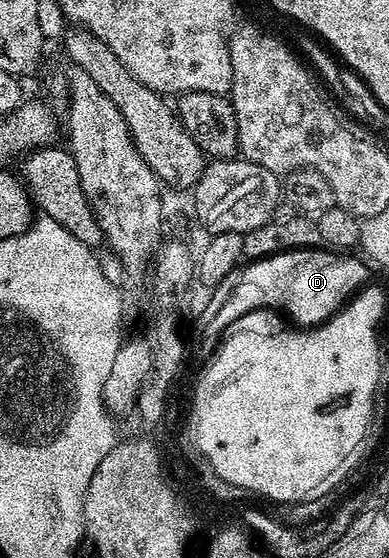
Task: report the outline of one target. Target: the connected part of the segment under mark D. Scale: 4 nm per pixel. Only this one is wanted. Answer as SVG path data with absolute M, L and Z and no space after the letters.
M321 247L294 248L263 259L252 260L246 265L238 272L236 283L224 298L223 306L205 321L207 323L199 337L197 349L201 359L210 358L215 353L227 328L245 313L275 310L285 314L289 319L291 317L290 320L298 326L319 326L359 291L365 272L369 269L365 261L351 256L351 253L340 253Z

